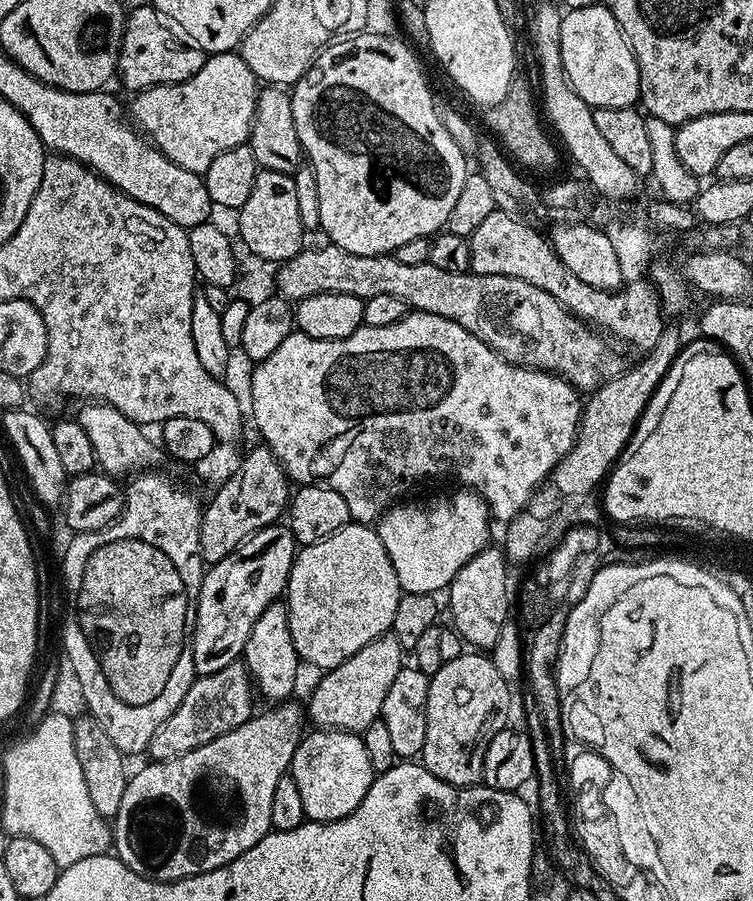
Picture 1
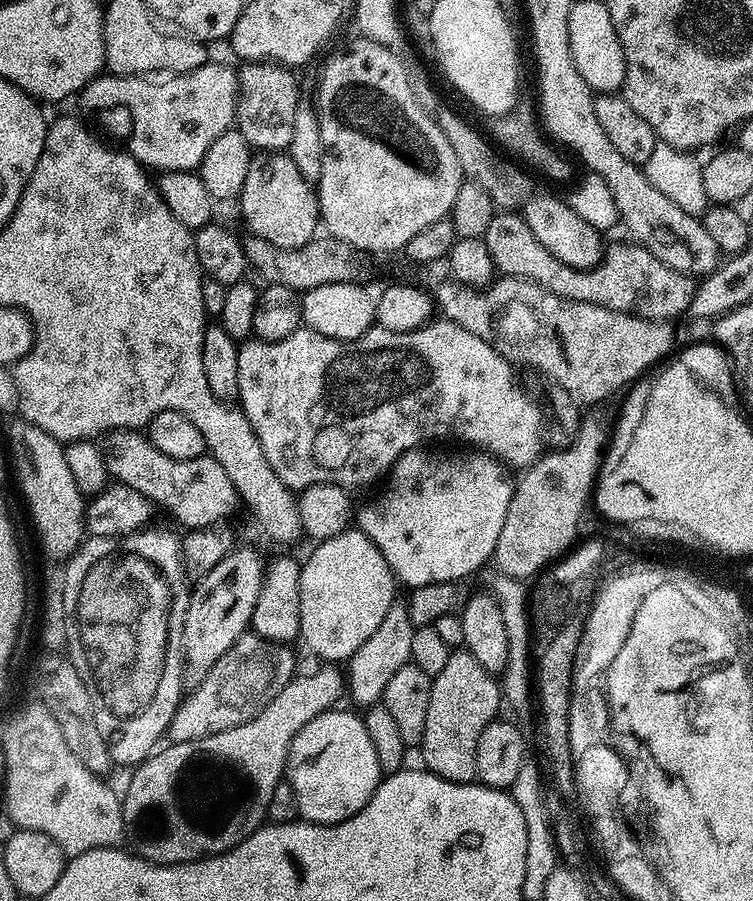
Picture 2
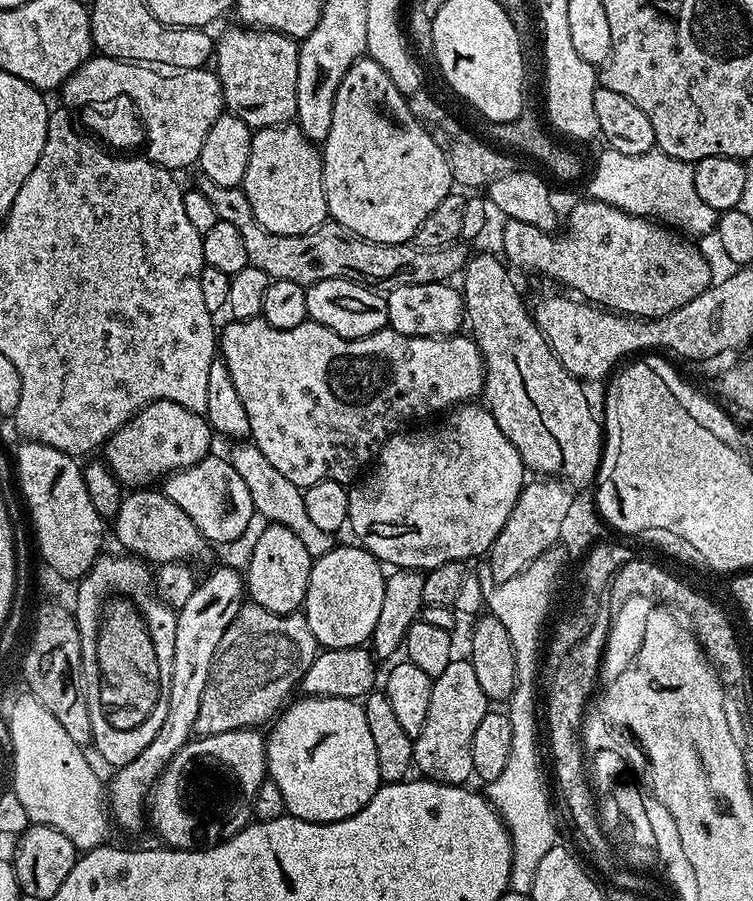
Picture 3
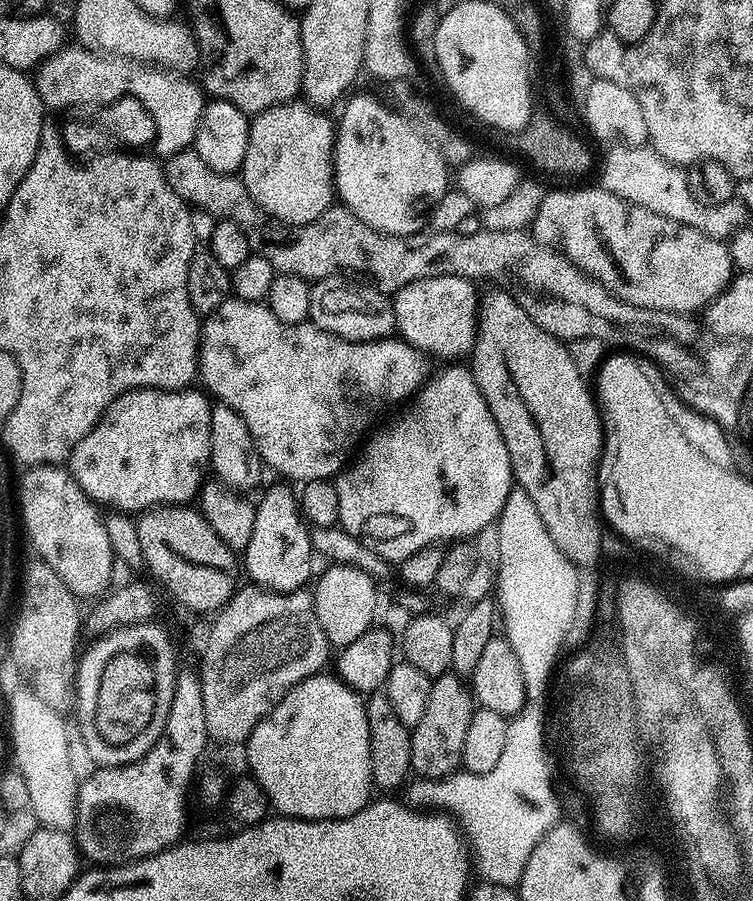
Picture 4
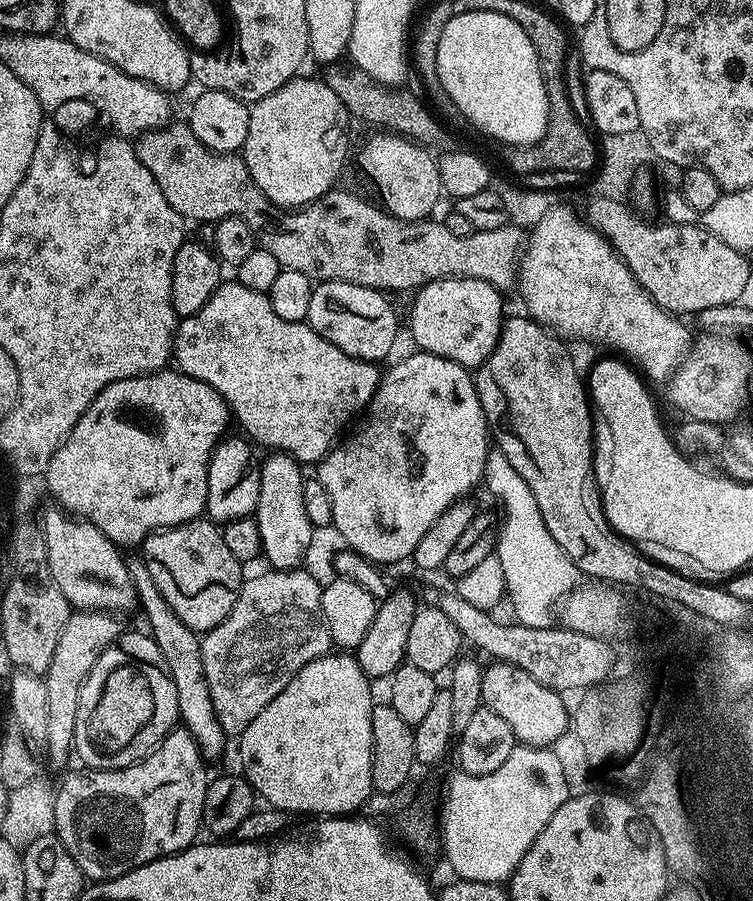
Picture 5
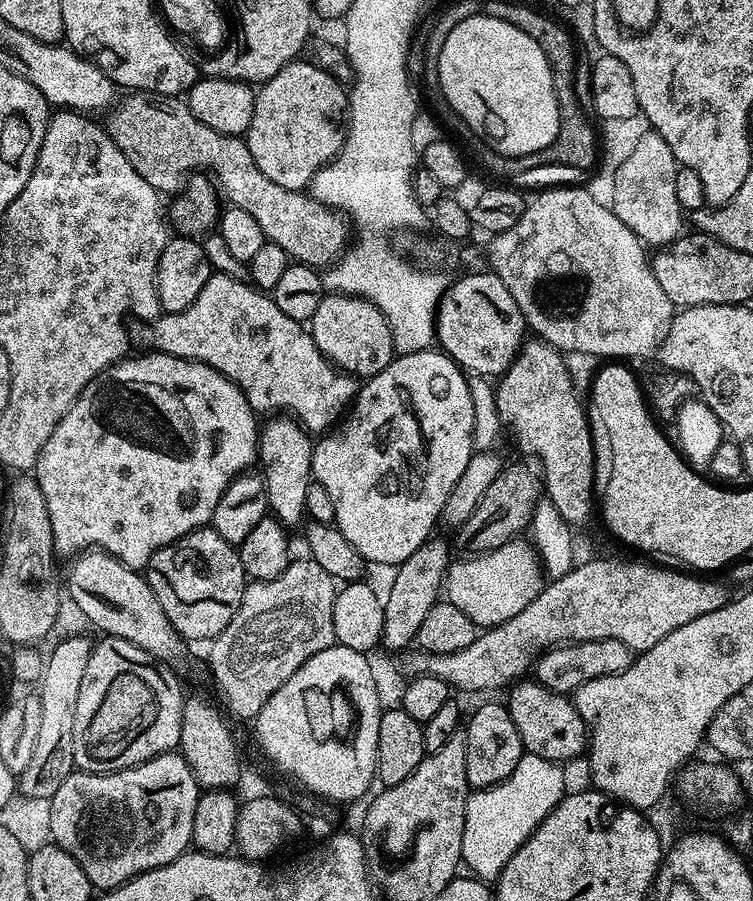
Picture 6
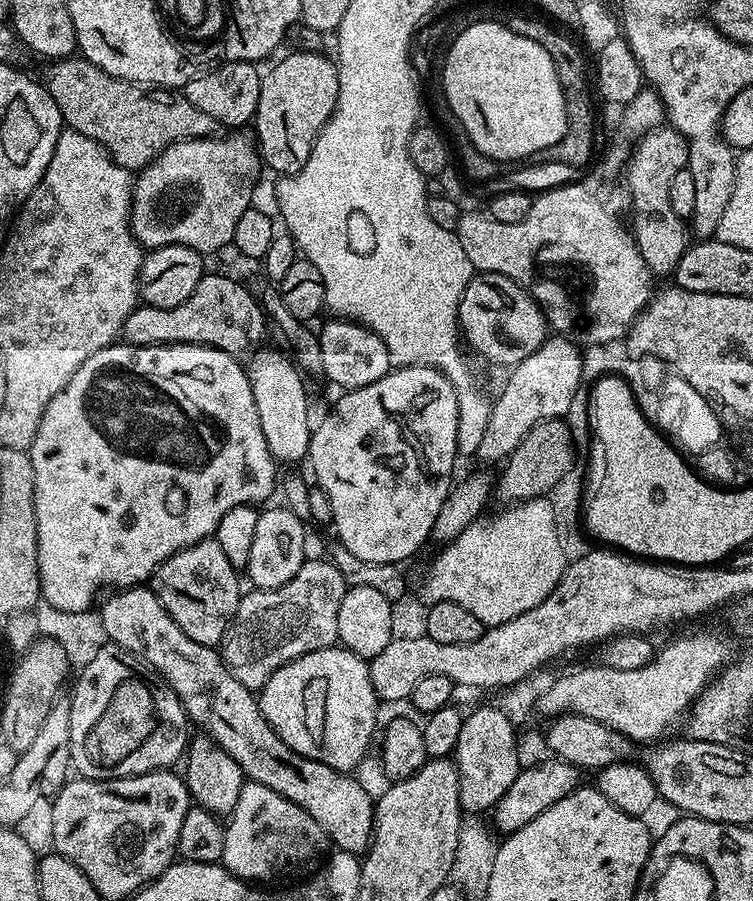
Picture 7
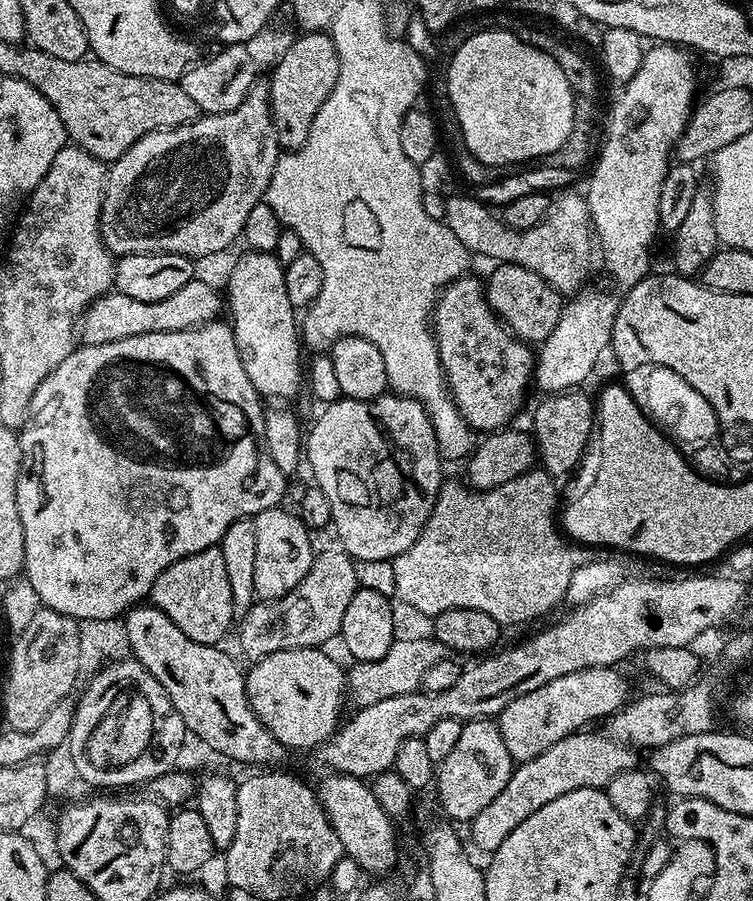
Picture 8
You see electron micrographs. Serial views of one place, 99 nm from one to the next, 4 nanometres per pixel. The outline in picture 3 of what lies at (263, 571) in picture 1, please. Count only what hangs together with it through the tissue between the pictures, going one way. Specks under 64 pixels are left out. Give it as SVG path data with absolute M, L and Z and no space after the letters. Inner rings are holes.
M216 568L208 577L197 583L194 594L176 612L176 633L174 634L174 666L170 674L170 702L166 710L166 719L158 734L154 734L154 742L134 758L134 762L121 764L115 769L116 777L106 788L106 804L110 816L124 828L136 828L146 820L146 805L150 793L156 786L156 780L162 770L182 750L182 746L193 739L194 722L202 710L202 694L206 694L206 682L212 673L214 654L218 650L218 642L222 642L222 634L226 634L226 626L234 622L240 605L246 600L246 580L232 568Z

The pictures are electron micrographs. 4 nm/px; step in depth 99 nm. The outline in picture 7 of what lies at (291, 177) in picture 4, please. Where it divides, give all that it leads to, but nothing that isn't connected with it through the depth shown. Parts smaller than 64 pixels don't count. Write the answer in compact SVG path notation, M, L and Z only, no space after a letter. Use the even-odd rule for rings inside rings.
M289 51L260 81L260 97L256 107L255 143L261 161L276 174L300 172L310 158L310 150L318 134L331 118L338 102L339 67L319 52Z

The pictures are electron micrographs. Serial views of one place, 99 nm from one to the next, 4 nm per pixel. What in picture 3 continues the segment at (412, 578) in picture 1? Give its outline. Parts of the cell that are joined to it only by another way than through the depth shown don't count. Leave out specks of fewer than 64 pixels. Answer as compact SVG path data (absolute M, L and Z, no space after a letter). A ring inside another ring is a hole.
M476 402L461 404L451 409L441 420L444 421L437 428L420 428L424 426L416 426L413 427L416 428L413 432L404 432L408 430L393 432L388 437L388 441L382 445L380 451L377 452L375 464L371 471L359 482L353 483L348 488L347 527L349 529L352 528L353 534L360 539L357 541L359 541L367 552L371 552L377 560L383 562L385 565L392 564L388 566L391 566L393 569L414 568L417 570L427 570L442 566L446 562L454 562L455 560L468 562L471 556L483 557L488 552L494 540L498 538L499 531L506 524L507 519L510 518L511 510L516 504L516 499L519 498L519 494L526 483L526 476L524 476L526 475L526 469L522 458L518 454L518 450L514 450L514 446L508 441L506 434L502 434L502 430L498 430L498 422L494 422L494 418L488 413L487 407L481 406Z

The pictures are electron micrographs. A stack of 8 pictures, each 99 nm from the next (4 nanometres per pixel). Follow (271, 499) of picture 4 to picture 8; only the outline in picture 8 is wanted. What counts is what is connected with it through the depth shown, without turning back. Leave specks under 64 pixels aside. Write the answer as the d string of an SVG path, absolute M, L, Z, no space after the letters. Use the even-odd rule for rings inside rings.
M249 251L247 255L239 257L233 276L226 285L226 306L232 310L232 337L236 340L242 366L246 366L246 378L250 378L256 393L265 401L288 400L300 388L300 336L296 333L297 313L286 298L284 265L270 252Z

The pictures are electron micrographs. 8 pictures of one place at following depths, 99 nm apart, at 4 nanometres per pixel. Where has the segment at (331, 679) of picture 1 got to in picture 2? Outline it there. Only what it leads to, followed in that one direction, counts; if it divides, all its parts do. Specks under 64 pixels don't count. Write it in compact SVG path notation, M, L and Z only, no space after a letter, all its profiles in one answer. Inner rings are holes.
M393 602L390 610L386 610L386 618L382 618L382 623L362 646L353 654L352 659L346 664L346 692L356 704L361 704L361 709L367 710L374 704L379 704L384 699L386 685L390 683L390 678L402 670L402 666L409 664L412 658L410 642L414 638L416 629L410 622L408 605L404 602Z

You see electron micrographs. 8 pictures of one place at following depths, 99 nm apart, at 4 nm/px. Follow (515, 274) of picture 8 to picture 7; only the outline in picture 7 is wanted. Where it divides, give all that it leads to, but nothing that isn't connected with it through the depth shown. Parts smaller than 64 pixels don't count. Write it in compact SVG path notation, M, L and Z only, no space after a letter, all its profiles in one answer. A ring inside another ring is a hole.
M476 272L460 299L458 332L463 343L467 347L469 344L482 359L515 366L541 348L550 329L543 308L521 284L502 274Z

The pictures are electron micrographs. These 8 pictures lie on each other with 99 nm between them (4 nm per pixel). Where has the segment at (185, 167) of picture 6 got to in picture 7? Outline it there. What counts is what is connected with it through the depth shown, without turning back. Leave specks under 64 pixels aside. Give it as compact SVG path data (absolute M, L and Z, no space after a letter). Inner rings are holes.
M83 58L54 60L47 67L42 83L54 98L65 125L100 144L123 168L144 169L172 143L202 140L217 131L216 120L195 108L179 91L114 78Z

